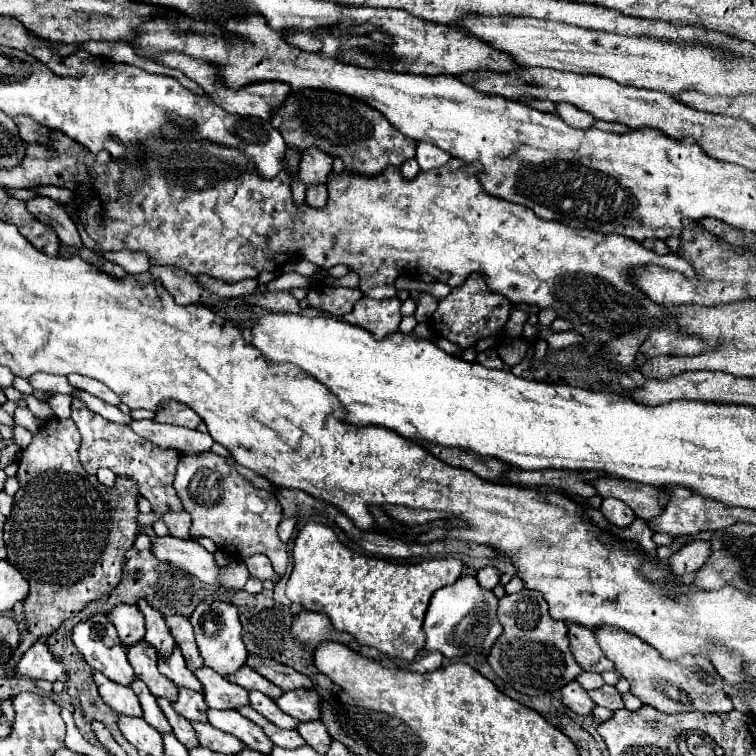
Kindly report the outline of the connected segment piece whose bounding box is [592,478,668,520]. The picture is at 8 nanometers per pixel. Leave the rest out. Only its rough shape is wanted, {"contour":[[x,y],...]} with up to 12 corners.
{"contour":[[600,478],[592,484],[602,498],[622,500],[642,520],[660,516],[664,488]]}

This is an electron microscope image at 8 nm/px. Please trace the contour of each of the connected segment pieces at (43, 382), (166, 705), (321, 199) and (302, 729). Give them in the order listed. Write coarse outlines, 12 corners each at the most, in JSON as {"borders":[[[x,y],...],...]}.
{"borders":[[[32,374],[28,378],[34,390],[50,390],[72,396],[66,376]],[[168,700],[158,706],[168,718],[174,736],[186,748],[196,748],[198,740],[192,724],[176,714]],[[326,184],[306,188],[306,204],[322,208],[328,200]],[[320,720],[302,722],[296,730],[320,754],[332,738]]]}

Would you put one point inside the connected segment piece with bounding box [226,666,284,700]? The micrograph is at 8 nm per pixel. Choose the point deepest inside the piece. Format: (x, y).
(246, 677)

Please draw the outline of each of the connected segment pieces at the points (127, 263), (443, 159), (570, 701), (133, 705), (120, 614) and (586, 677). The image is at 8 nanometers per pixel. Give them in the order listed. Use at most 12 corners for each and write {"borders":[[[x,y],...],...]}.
{"borders":[[[104,252],[108,262],[126,274],[142,274],[152,266],[140,252]],[[418,142],[420,170],[444,166],[450,160],[430,142]],[[572,680],[560,690],[562,702],[576,714],[590,714],[594,702]],[[102,674],[94,682],[102,700],[118,714],[140,716],[132,688]],[[136,606],[108,614],[124,646],[144,638],[144,616]],[[582,672],[578,680],[586,690],[604,686],[596,672]]]}

